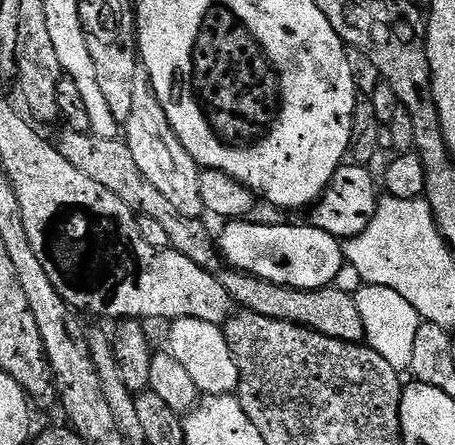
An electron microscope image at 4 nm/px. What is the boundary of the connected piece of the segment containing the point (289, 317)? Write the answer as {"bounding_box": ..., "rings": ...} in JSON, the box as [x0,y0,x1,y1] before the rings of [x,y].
{"bounding_box":[55,129,364,343],"rings":[[[68,129],[62,132],[61,140],[56,140],[55,146],[63,153],[63,157],[67,157],[67,161],[71,161],[75,169],[87,173],[91,181],[99,181],[103,189],[111,189],[111,193],[115,193],[115,197],[119,197],[119,201],[123,201],[123,205],[127,205],[137,215],[146,215],[152,217],[154,221],[160,221],[164,231],[167,232],[170,248],[183,253],[183,257],[191,257],[195,265],[216,273],[223,289],[231,293],[233,302],[238,308],[254,311],[263,317],[291,321],[301,327],[323,333],[327,337],[335,337],[339,341],[361,343],[364,340],[363,317],[356,308],[354,296],[343,293],[338,287],[332,285],[308,291],[275,285],[271,281],[263,281],[259,277],[248,275],[245,271],[232,269],[220,271],[223,260],[219,254],[218,244],[215,242],[214,232],[213,235],[209,232],[209,227],[205,224],[206,220],[192,219],[179,213],[179,209],[175,209],[175,205],[171,205],[171,201],[167,201],[167,197],[163,197],[163,193],[159,193],[159,189],[155,189],[155,185],[151,185],[147,177],[143,177],[143,169],[135,165],[135,157],[131,157],[131,149],[124,138],[99,137],[88,131]]]}

